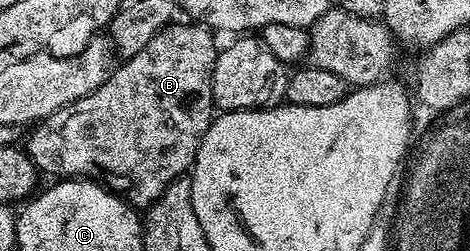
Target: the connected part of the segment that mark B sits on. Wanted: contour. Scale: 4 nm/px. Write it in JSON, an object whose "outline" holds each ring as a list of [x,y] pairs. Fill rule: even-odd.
{"outline":[[[179,20],[172,21],[170,25],[159,30],[157,34],[149,40],[149,44],[141,49],[141,52],[137,52],[136,55],[126,59],[122,64],[116,65],[114,69],[112,69],[111,75],[105,80],[105,84],[101,84],[101,88],[97,88],[89,96],[85,96],[65,108],[53,112],[48,118],[44,118],[42,122],[38,123],[38,125],[32,129],[35,131],[28,136],[27,143],[25,143],[27,155],[33,160],[36,169],[41,171],[44,175],[59,174],[55,176],[63,180],[70,180],[77,177],[84,180],[94,180],[106,186],[111,193],[118,194],[119,197],[136,208],[152,206],[165,192],[165,188],[169,188],[169,184],[173,184],[173,180],[184,177],[184,175],[190,171],[191,167],[195,165],[197,148],[201,148],[201,140],[213,121],[213,113],[211,114],[211,110],[213,111],[211,81],[213,80],[215,61],[220,52],[220,47],[218,45],[215,46],[216,35],[212,33],[206,25],[196,24],[191,20],[186,21],[187,22],[179,22]]]}

